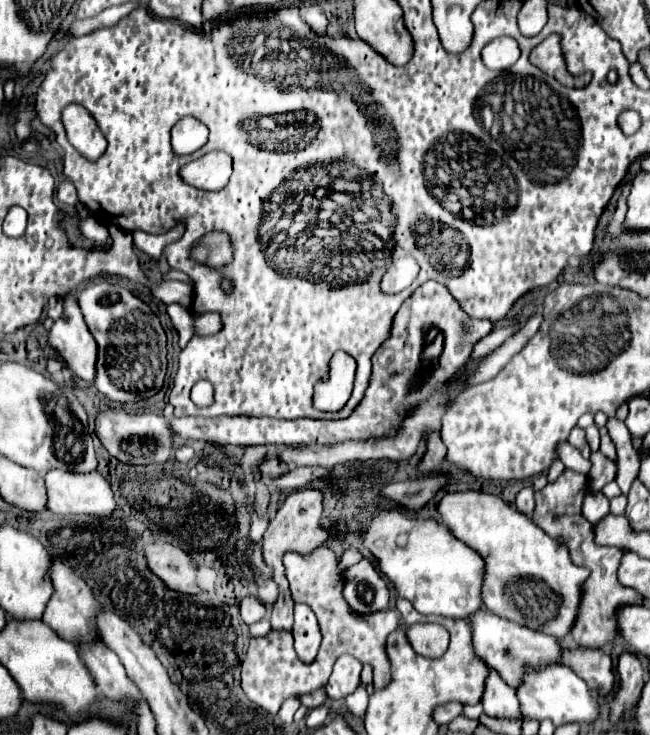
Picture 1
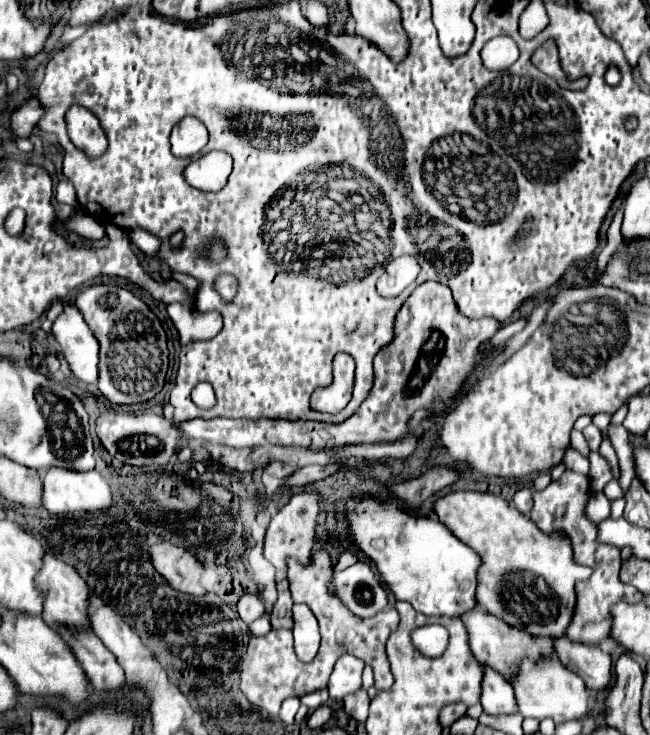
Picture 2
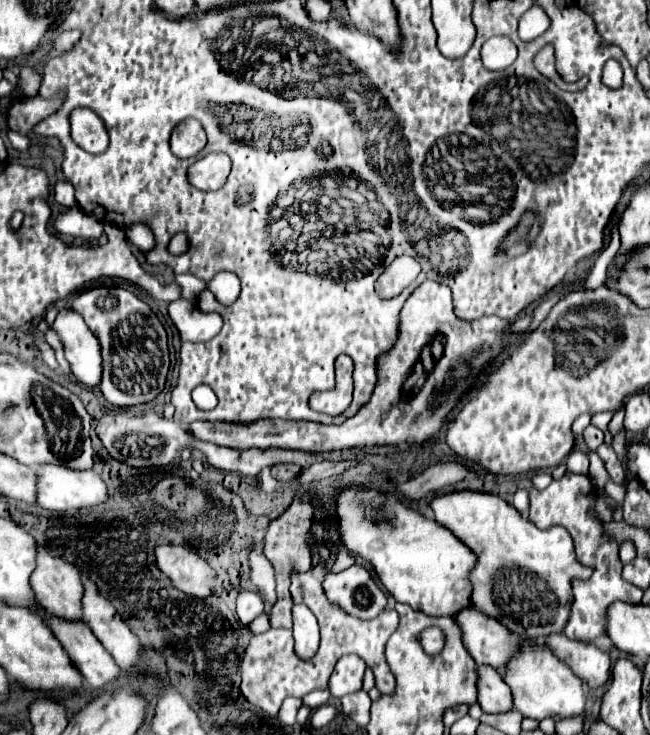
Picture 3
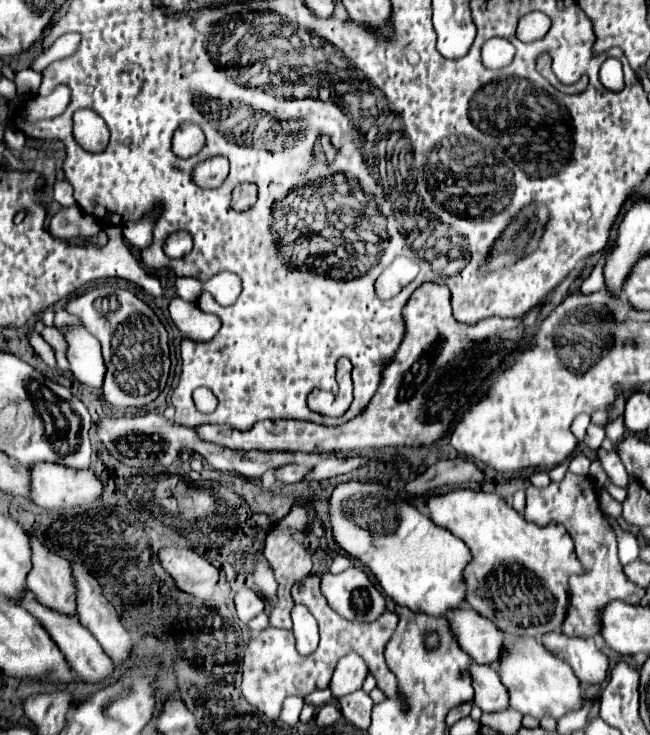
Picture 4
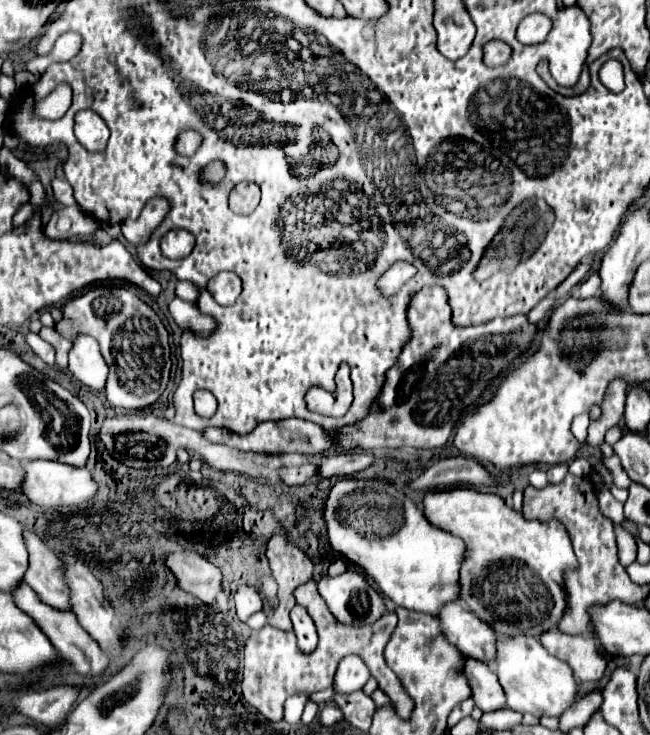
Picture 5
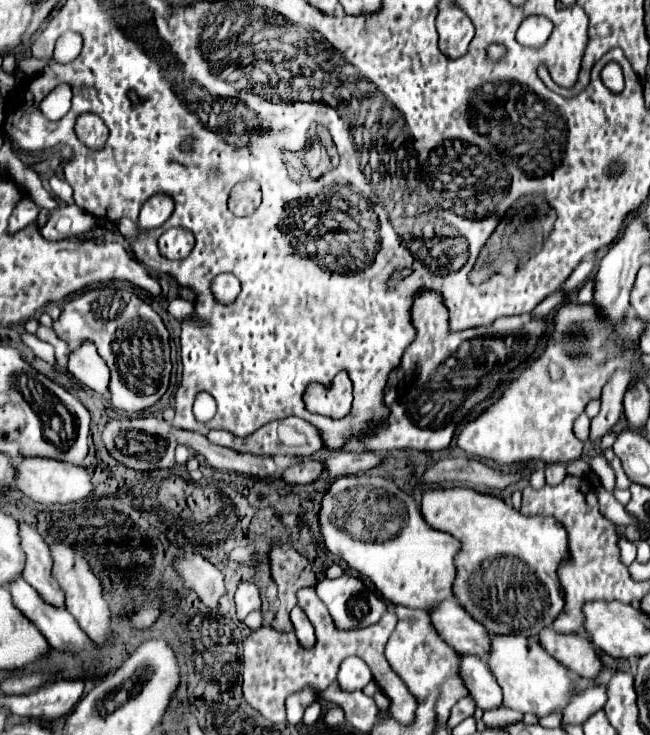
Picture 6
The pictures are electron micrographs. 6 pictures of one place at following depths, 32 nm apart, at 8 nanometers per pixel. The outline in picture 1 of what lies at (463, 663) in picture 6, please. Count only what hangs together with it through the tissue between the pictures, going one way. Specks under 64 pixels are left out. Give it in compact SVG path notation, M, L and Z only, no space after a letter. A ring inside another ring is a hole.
M490 672L488 680L486 680L482 706L484 706L486 716L522 718L520 702L516 698L516 688L504 684L504 680L498 676L498 672Z

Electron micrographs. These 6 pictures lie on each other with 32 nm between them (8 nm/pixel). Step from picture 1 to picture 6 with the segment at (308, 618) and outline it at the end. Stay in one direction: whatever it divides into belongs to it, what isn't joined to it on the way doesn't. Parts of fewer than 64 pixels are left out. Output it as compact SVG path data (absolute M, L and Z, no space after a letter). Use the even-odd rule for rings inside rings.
M294 606L292 612L290 612L290 620L294 624L294 632L300 640L300 646L304 648L312 648L312 644L316 642L316 636L314 636L314 626L310 624L308 616L304 614L304 610L300 606Z

